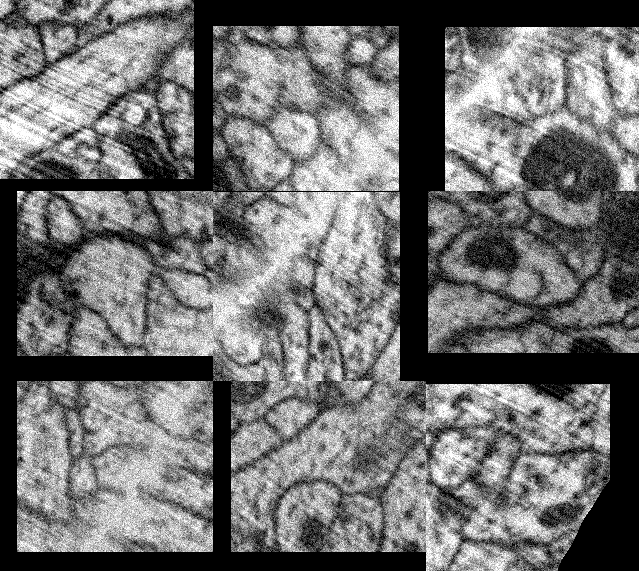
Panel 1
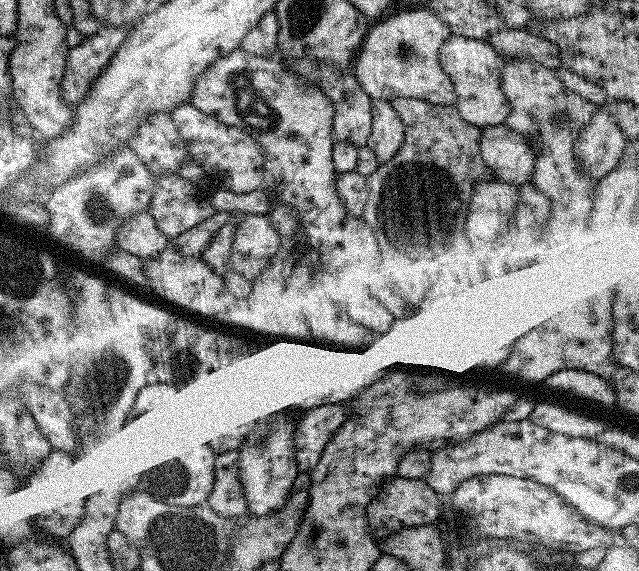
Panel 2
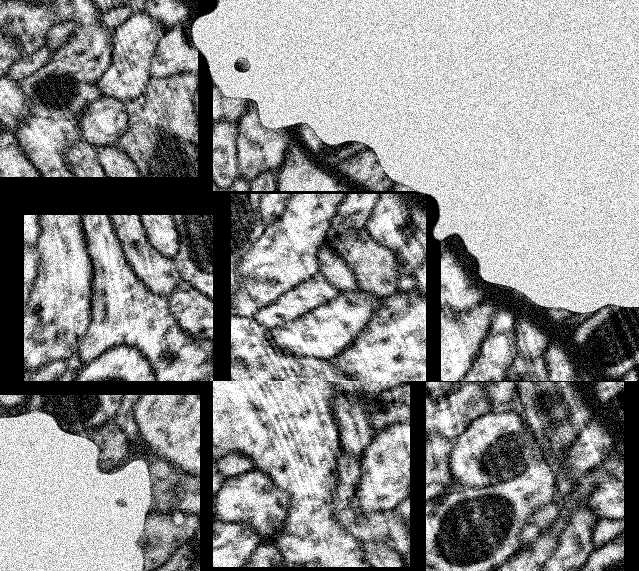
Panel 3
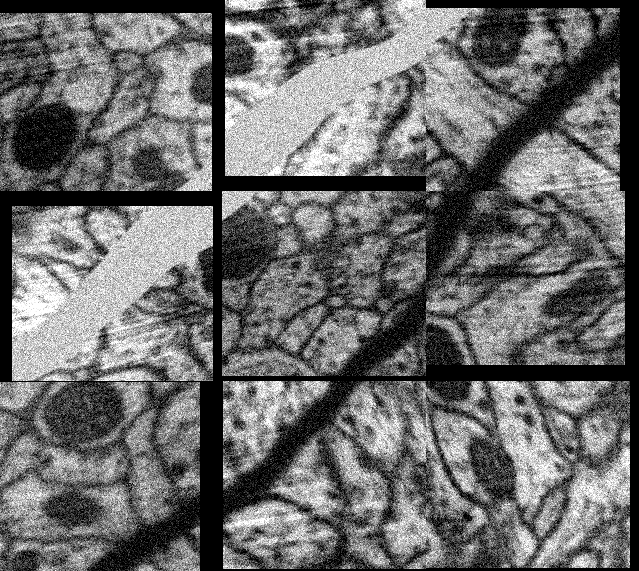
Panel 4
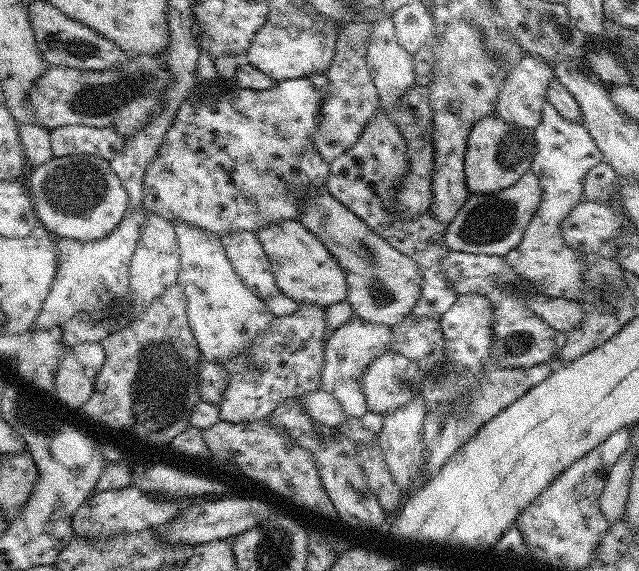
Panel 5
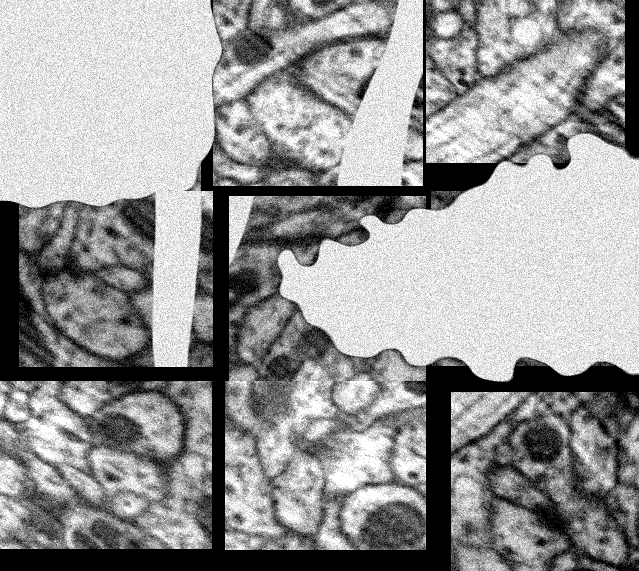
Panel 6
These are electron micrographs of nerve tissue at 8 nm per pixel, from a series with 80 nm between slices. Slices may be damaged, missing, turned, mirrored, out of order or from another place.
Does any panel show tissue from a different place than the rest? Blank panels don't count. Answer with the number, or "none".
none

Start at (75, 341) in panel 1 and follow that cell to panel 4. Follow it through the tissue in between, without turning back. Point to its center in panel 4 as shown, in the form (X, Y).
(129, 105)

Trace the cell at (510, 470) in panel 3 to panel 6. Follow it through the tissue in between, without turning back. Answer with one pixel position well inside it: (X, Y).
(143, 425)

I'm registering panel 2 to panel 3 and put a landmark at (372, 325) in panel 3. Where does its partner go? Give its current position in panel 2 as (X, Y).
(298, 324)

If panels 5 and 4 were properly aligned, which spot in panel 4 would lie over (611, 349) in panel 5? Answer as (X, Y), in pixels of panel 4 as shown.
(605, 232)

